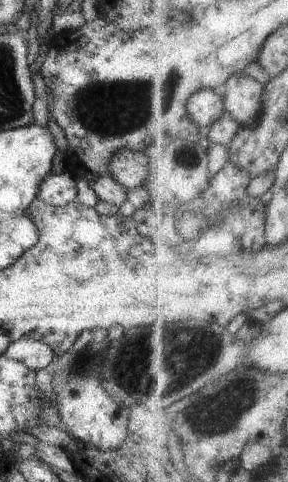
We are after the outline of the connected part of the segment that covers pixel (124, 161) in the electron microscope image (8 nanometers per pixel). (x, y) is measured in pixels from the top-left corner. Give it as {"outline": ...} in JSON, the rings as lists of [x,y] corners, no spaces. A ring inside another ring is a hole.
{"outline":[[[118,150],[108,165],[110,175],[127,190],[140,187],[146,181],[148,156],[143,152]]]}

